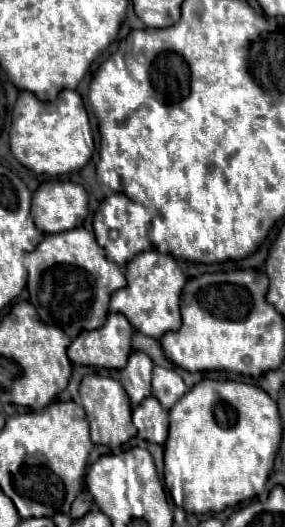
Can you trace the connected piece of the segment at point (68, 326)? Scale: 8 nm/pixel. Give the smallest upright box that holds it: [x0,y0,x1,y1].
[25,228,127,338]

